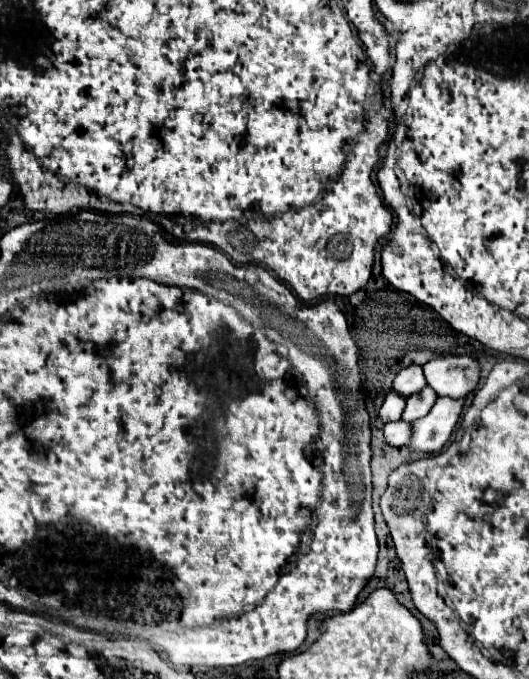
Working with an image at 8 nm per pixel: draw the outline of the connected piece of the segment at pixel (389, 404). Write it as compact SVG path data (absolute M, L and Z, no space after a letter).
M390 390L390 392L386 394L386 400L384 400L382 408L380 408L380 418L382 418L384 422L400 420L404 406L406 406L404 396L402 396L402 394L396 394L396 390Z

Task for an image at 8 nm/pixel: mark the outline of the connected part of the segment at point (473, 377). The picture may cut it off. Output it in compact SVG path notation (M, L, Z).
M442 356L424 364L424 376L438 396L464 398L478 386L480 364L472 356Z

